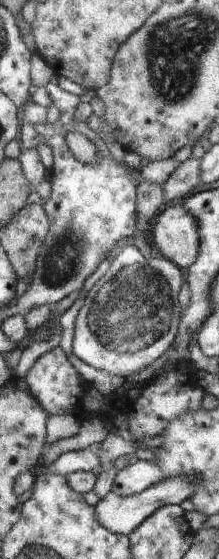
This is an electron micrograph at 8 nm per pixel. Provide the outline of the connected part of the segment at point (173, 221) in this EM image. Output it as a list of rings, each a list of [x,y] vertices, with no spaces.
[[[180,203],[166,204],[150,230],[150,241],[156,254],[182,269],[191,268],[200,245],[196,222],[194,216]]]

